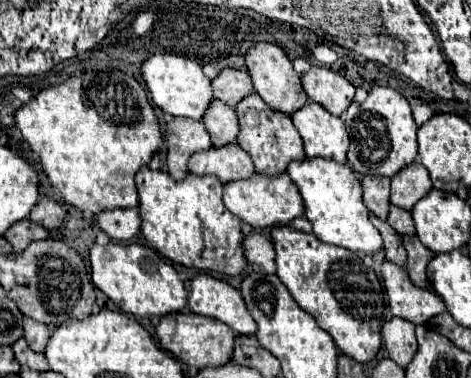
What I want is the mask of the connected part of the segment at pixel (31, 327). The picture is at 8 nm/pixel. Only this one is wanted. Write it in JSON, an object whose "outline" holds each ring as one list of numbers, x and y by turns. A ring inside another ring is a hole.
{"outline":[[24,318,24,338,34,352,44,352,48,336,52,336,52,330,46,324,40,324,32,318]]}

